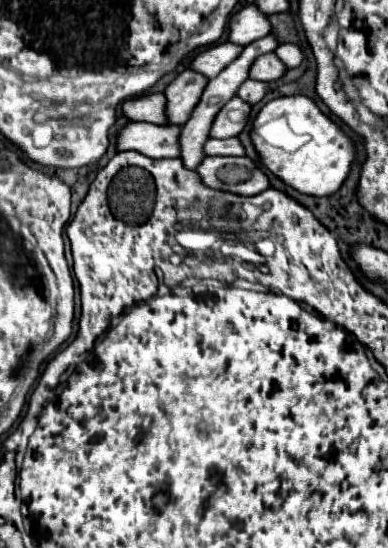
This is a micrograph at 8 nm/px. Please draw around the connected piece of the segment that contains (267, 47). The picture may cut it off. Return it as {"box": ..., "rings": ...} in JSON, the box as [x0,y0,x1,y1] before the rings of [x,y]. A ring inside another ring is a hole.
{"box":[254,34,278,56],"rings":[[[268,34],[266,38],[260,38],[258,42],[254,42],[254,46],[258,48],[258,56],[262,56],[266,52],[274,52],[276,46],[278,46],[278,40],[272,34]]]}

